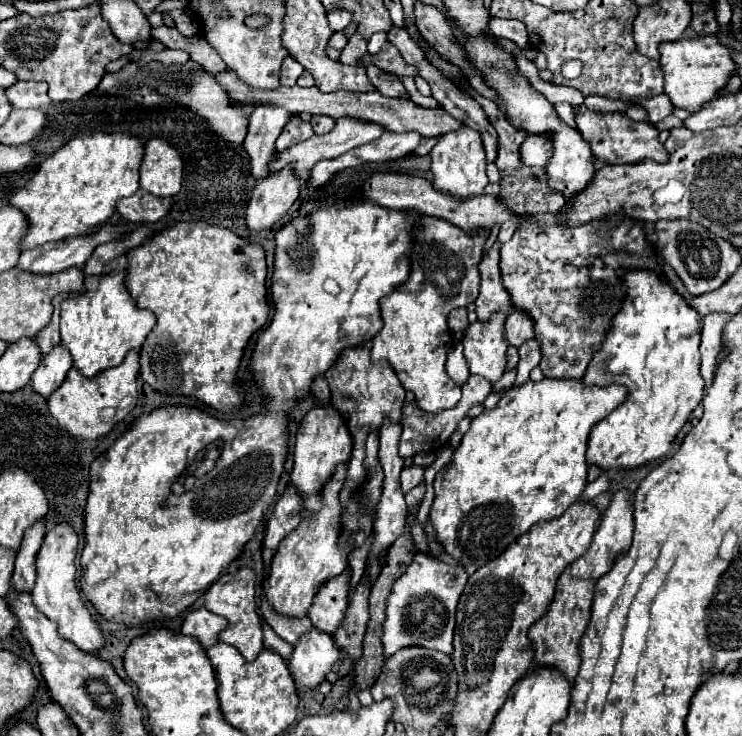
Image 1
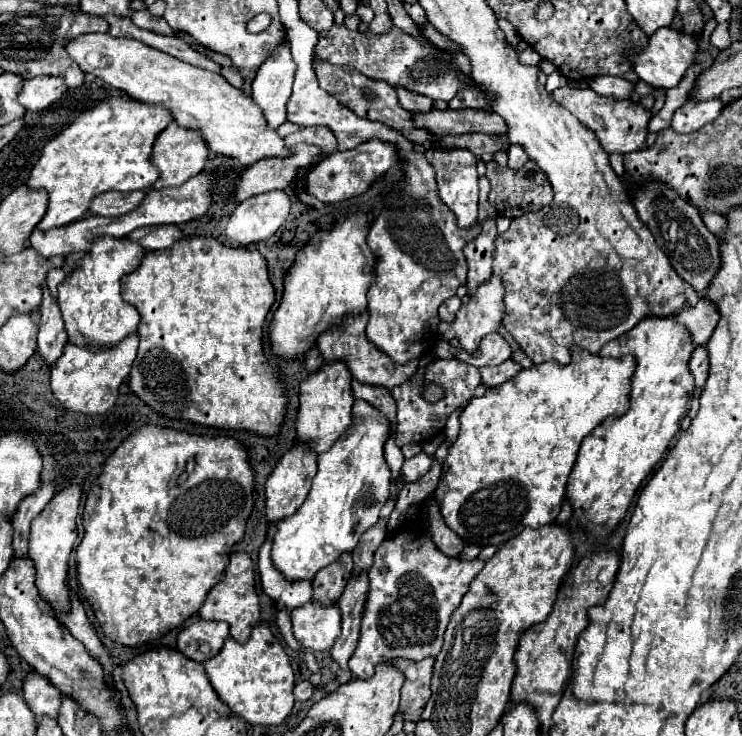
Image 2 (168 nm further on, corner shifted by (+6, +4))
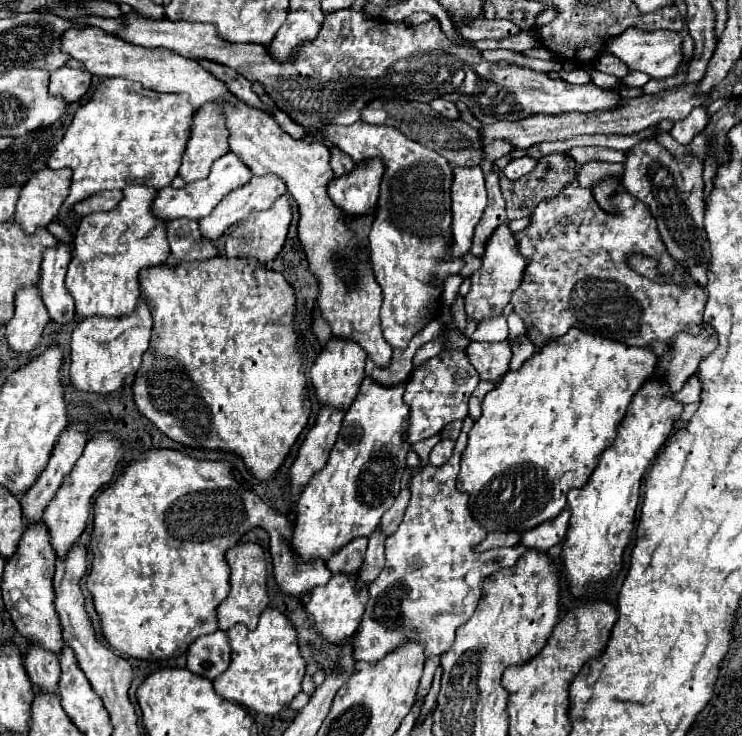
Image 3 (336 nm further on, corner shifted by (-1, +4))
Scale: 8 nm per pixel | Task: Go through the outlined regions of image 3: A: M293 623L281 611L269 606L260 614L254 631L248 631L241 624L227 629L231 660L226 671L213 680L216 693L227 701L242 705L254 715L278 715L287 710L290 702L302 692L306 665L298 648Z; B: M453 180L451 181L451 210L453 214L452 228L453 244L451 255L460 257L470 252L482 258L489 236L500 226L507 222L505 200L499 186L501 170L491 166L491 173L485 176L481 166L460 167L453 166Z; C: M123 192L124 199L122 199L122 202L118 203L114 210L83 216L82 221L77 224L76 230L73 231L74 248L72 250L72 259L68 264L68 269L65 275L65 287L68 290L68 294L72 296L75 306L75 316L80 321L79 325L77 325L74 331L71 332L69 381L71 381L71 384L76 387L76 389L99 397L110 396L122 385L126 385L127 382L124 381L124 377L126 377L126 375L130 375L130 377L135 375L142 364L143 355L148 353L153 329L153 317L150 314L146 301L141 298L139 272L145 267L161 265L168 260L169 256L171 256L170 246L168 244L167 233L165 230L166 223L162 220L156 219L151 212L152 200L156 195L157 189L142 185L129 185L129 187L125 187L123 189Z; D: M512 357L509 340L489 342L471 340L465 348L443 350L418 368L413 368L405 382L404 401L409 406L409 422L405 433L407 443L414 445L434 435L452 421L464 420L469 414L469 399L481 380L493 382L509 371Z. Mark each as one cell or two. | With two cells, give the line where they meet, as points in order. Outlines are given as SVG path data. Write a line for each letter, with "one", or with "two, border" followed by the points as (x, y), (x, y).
A: one
B: two, border (485, 176), (486, 206), (475, 225), (469, 248), (470, 251)
C: two, border (140, 297), (133, 311), (124, 317), (94, 316), (86, 317), (81, 322)
D: two, border (465, 348), (464, 352), (480, 380)

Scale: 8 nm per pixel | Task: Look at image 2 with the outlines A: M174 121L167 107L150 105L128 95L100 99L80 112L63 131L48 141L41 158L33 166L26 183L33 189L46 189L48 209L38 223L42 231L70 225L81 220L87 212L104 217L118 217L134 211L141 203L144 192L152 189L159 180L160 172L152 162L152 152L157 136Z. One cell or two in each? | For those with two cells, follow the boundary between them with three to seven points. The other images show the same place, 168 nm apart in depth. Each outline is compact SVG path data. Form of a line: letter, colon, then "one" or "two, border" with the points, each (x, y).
A: two, border (144, 191), (106, 190), (90, 201), (90, 211)

